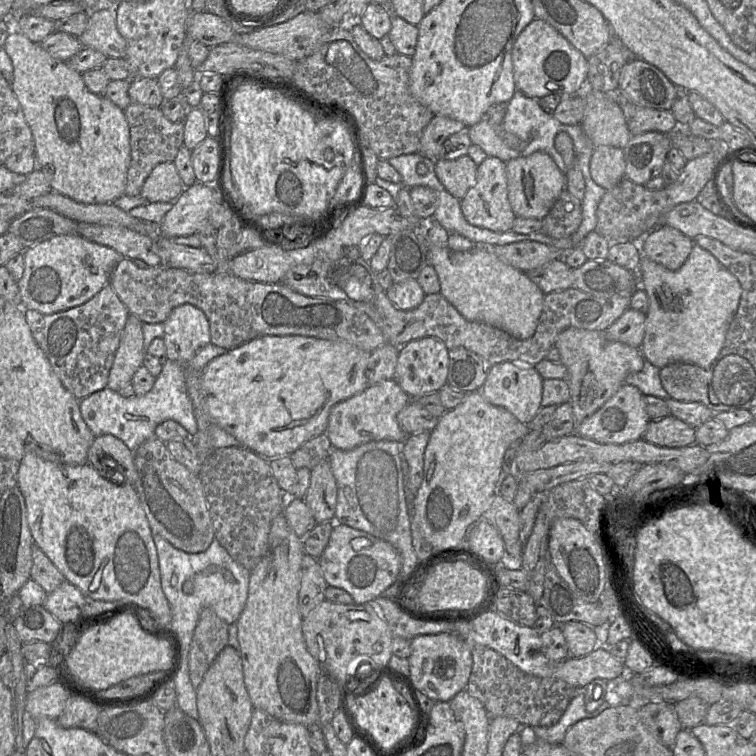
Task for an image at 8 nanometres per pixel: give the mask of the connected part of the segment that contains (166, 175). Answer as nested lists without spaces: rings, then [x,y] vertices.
[[[173,162],[158,164],[146,179],[140,196],[148,203],[172,202],[184,191],[176,166]]]

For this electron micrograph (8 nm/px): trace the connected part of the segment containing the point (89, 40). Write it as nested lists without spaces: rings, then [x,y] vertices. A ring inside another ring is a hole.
[[[114,9],[91,11],[87,28],[78,37],[84,48],[92,48],[107,58],[123,58],[127,43],[116,26]]]

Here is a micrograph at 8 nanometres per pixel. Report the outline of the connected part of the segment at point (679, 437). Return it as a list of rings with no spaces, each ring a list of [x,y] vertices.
[[[673,415],[651,420],[642,437],[661,447],[677,448],[696,443],[695,428]]]

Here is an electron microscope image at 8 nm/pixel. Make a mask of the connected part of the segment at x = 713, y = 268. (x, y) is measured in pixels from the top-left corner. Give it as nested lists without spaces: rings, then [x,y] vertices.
[[[695,243],[684,264],[675,271],[642,254],[637,276],[638,286],[645,290],[649,300],[640,347],[644,358],[660,369],[672,363],[690,363],[709,368],[724,345],[727,330],[738,309],[742,293],[738,279],[710,252]]]

